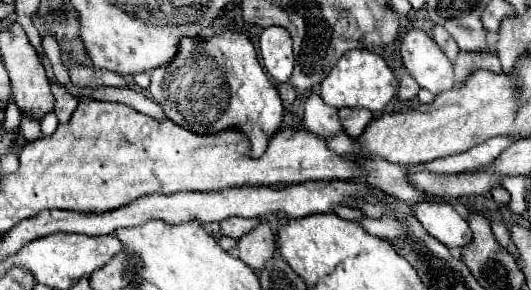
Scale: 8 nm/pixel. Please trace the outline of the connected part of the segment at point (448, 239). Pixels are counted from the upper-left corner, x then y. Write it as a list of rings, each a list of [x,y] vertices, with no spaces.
[[[422,201],[416,205],[416,217],[424,229],[446,247],[464,247],[472,241],[468,223],[456,213],[450,203]]]

